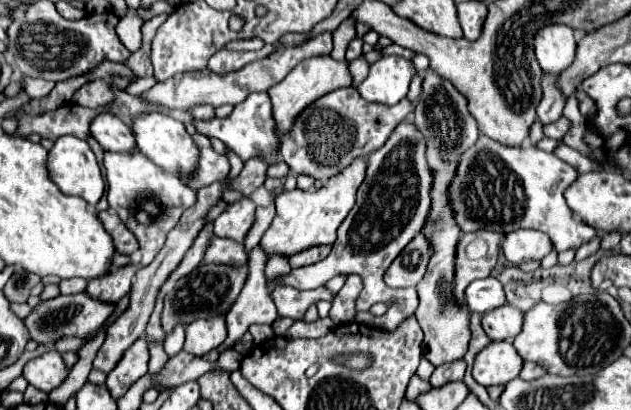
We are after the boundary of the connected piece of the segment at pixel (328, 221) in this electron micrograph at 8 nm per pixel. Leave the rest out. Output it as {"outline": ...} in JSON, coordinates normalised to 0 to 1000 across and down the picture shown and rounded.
{"outline":[[[569,383],[553,407],[547,407],[534,427],[528,427],[506,461],[496,461],[496,466],[493,461],[490,466],[468,461],[468,466],[442,471],[436,480],[439,520],[436,520],[426,559],[420,563],[420,573],[414,583],[417,607],[426,622],[433,622],[433,617],[464,622],[464,617],[474,617],[474,612],[480,612],[487,602],[496,602],[496,598],[531,593],[534,554],[550,529],[550,520],[559,510],[563,471],[578,437],[578,417],[582,417],[582,383]]]}

